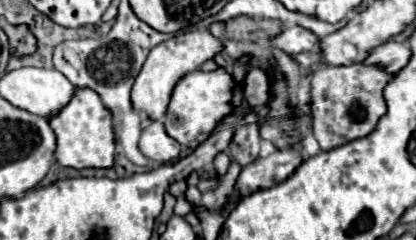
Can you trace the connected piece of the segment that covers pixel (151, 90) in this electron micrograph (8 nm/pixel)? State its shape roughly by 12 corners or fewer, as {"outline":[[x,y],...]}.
{"outline":[[206,31],[156,45],[130,93],[134,111],[162,119],[174,85],[222,43]]}

